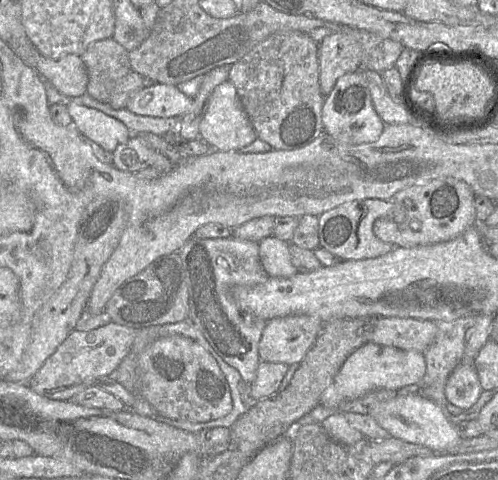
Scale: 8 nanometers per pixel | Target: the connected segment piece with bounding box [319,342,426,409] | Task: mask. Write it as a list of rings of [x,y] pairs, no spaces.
[[[367,342],[347,357],[332,384],[322,393],[319,405],[337,409],[344,401],[361,398],[379,389],[399,390],[419,385],[425,372],[424,353]]]

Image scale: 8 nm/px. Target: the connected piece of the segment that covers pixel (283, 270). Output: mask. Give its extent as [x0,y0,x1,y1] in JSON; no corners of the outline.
[258,236,299,278]

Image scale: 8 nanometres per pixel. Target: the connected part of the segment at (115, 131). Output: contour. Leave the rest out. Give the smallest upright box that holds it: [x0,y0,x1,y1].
[63,99,133,153]

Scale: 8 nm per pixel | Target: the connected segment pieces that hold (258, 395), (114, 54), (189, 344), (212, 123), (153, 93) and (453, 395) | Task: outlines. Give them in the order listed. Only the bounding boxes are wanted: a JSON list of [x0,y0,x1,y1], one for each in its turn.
[[249,362,289,402],[80,37,130,103],[138,336,232,423],[199,80,258,152],[126,83,194,118],[444,362,481,410]]

